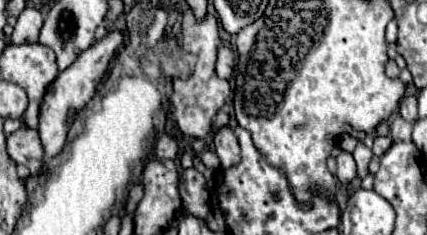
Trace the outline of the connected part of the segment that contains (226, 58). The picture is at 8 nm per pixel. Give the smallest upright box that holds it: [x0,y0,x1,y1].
[216,47,234,79]

